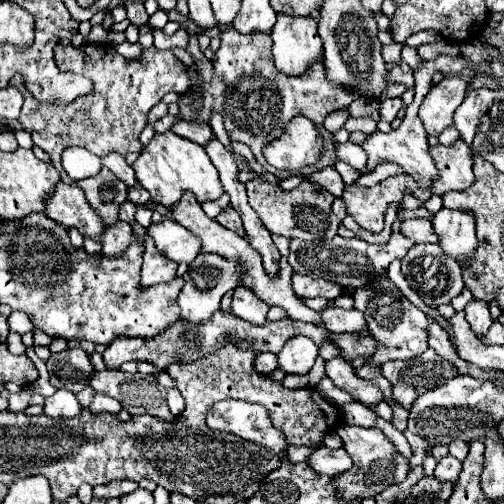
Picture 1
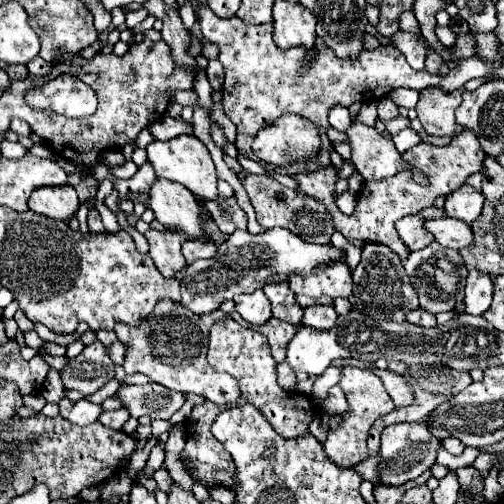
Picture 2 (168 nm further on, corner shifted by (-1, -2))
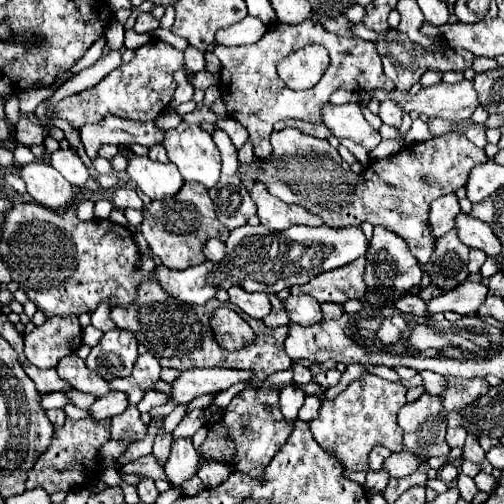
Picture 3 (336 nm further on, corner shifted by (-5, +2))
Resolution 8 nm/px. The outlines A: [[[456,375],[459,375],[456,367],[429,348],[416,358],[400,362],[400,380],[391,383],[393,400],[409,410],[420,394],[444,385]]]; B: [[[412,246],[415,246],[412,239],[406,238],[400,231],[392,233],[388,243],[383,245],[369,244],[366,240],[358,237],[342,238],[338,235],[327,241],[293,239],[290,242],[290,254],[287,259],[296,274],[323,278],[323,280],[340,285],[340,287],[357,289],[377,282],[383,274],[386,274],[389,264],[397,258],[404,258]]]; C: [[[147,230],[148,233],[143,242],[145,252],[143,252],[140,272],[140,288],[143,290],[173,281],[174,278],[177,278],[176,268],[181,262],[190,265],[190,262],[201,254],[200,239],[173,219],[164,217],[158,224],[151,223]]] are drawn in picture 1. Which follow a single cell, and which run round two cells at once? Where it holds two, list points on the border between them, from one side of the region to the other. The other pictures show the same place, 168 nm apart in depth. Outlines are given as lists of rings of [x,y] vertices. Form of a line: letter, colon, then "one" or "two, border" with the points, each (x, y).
A: one
B: one
C: two, border (147, 235), (153, 240), (154, 246), (163, 255), (178, 264)

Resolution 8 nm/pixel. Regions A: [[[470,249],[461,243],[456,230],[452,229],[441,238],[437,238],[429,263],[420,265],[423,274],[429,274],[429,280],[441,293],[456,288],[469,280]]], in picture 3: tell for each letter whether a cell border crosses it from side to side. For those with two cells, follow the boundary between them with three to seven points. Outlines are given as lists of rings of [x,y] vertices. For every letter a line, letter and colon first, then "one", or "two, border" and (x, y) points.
A: one

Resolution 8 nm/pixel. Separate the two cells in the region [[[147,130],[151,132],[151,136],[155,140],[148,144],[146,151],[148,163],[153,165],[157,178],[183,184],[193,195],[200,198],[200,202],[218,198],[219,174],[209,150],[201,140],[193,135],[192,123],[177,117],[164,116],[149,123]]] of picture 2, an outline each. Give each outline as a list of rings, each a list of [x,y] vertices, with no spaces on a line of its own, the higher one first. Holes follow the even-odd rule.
[[[164,116],[152,121],[147,125],[147,130],[151,132],[153,140],[165,141],[176,138],[176,136],[193,135],[192,123],[170,116]]]
[[[182,135],[176,136],[171,140],[155,140],[148,144],[146,151],[148,163],[153,165],[157,178],[183,184],[193,195],[200,198],[200,202],[218,198],[217,184],[219,174],[211,159],[209,150],[196,136]]]

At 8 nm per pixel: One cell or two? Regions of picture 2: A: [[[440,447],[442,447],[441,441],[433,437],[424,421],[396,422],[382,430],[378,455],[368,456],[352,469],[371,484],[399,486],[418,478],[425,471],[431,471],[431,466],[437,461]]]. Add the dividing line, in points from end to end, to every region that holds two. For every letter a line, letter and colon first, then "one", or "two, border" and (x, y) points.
A: two, border (378, 455), (381, 457), (378, 463), (379, 483)

